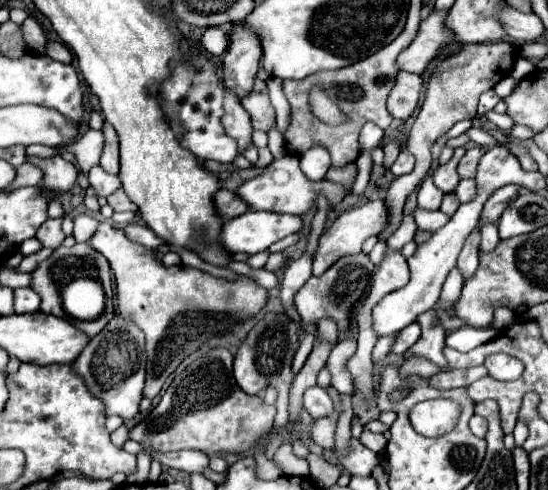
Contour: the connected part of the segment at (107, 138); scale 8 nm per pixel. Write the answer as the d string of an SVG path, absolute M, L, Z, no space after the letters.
M108 121L104 123L102 133L104 133L104 149L102 149L100 165L110 173L118 173L118 167L120 167L120 163L118 163L118 135Z

